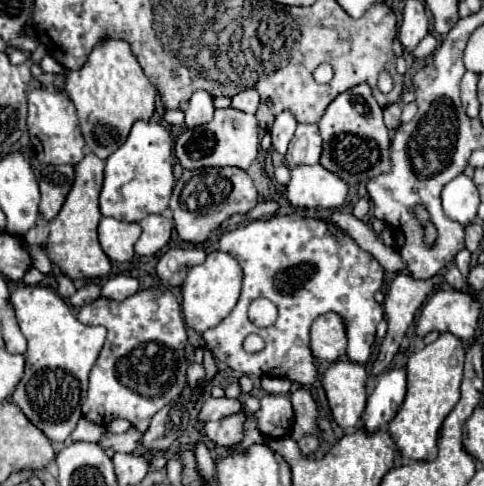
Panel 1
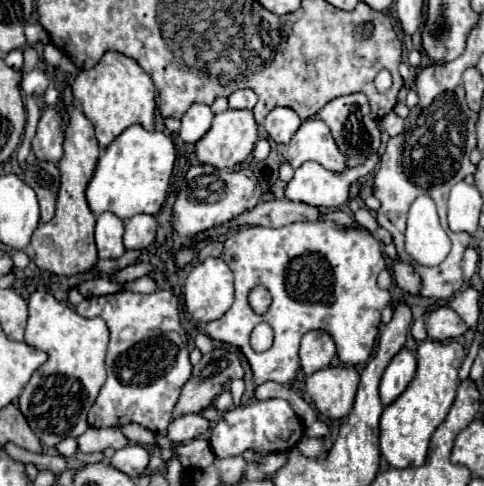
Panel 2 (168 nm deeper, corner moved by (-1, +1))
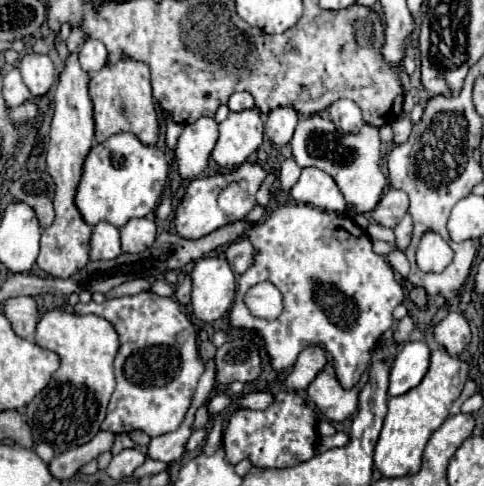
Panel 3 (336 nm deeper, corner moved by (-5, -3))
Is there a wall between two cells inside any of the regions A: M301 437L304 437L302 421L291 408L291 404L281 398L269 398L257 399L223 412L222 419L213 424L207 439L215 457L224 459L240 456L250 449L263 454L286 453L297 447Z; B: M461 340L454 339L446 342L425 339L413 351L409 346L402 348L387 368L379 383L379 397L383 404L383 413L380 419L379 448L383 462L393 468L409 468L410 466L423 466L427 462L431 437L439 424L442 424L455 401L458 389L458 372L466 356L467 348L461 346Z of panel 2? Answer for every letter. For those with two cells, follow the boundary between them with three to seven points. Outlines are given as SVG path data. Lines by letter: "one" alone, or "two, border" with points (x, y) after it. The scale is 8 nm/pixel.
A: one
B: two, border (414, 351), (416, 368), (412, 378), (406, 388), (391, 403), (384, 407)

